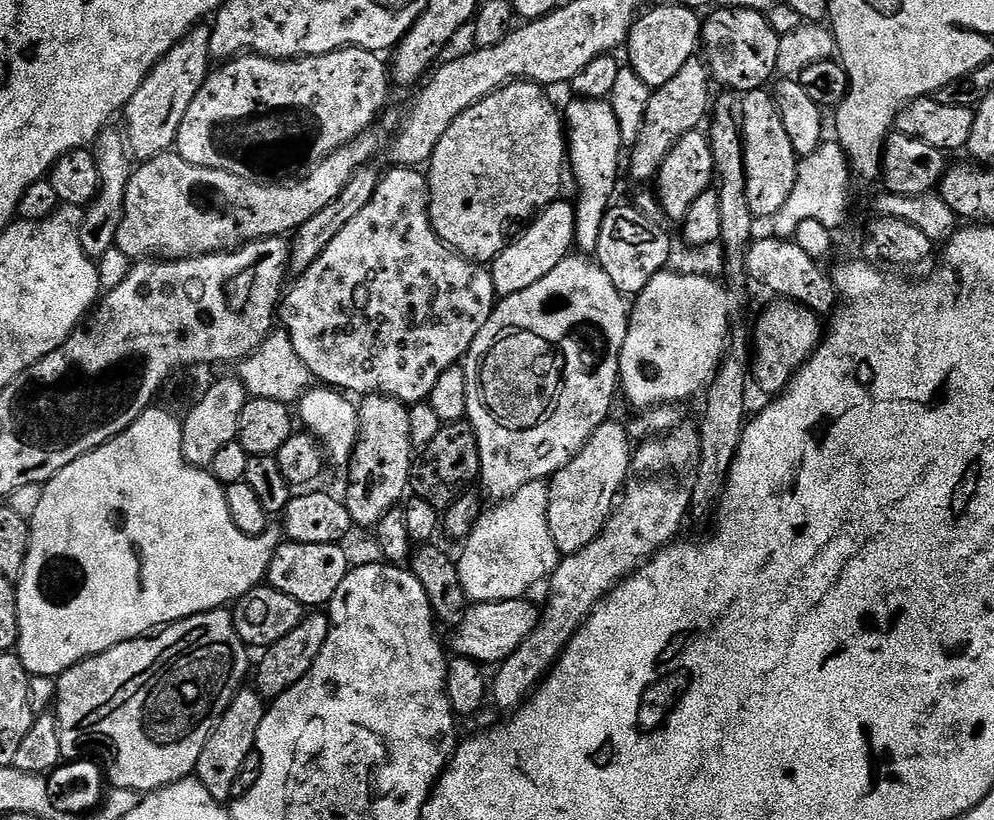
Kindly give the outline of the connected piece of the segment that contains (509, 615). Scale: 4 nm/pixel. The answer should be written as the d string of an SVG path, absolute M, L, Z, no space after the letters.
M531 599L503 600L493 604L473 603L465 611L462 619L455 625L451 651L457 656L475 660L481 666L499 666L507 656L514 654L526 638L536 629L541 609L531 604Z

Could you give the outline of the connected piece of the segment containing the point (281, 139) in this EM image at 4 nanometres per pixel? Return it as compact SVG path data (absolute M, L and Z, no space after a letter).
M339 48L337 52L327 52L321 56L301 56L294 60L276 60L272 56L259 54L237 54L225 60L215 70L209 71L203 86L194 94L194 102L190 102L190 110L186 110L186 118L182 118L182 126L178 126L178 134L174 145L175 151L186 162L194 162L194 166L206 166L218 170L230 170L230 174L238 174L247 180L256 180L260 184L287 184L308 175L318 167L330 154L334 154L345 144L359 140L369 131L368 127L380 116L384 103L388 100L388 84L390 72L379 55L367 52L364 48Z

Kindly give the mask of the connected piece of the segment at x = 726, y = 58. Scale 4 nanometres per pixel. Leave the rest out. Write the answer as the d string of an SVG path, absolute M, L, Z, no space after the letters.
M723 6L717 8L717 12L707 13L708 20L706 16L700 30L702 59L708 65L711 79L715 83L717 80L724 90L736 94L761 91L777 75L781 36L772 29L763 12Z

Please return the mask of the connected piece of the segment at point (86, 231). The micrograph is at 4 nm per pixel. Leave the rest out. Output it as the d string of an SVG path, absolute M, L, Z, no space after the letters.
M123 131L101 132L94 145L98 170L100 171L100 193L96 201L83 209L84 217L81 222L81 244L89 259L98 262L108 250L116 247L118 238L118 226L122 226L122 214L124 213L124 199L126 198L126 186L130 182L134 171L134 160L126 147L126 136Z

